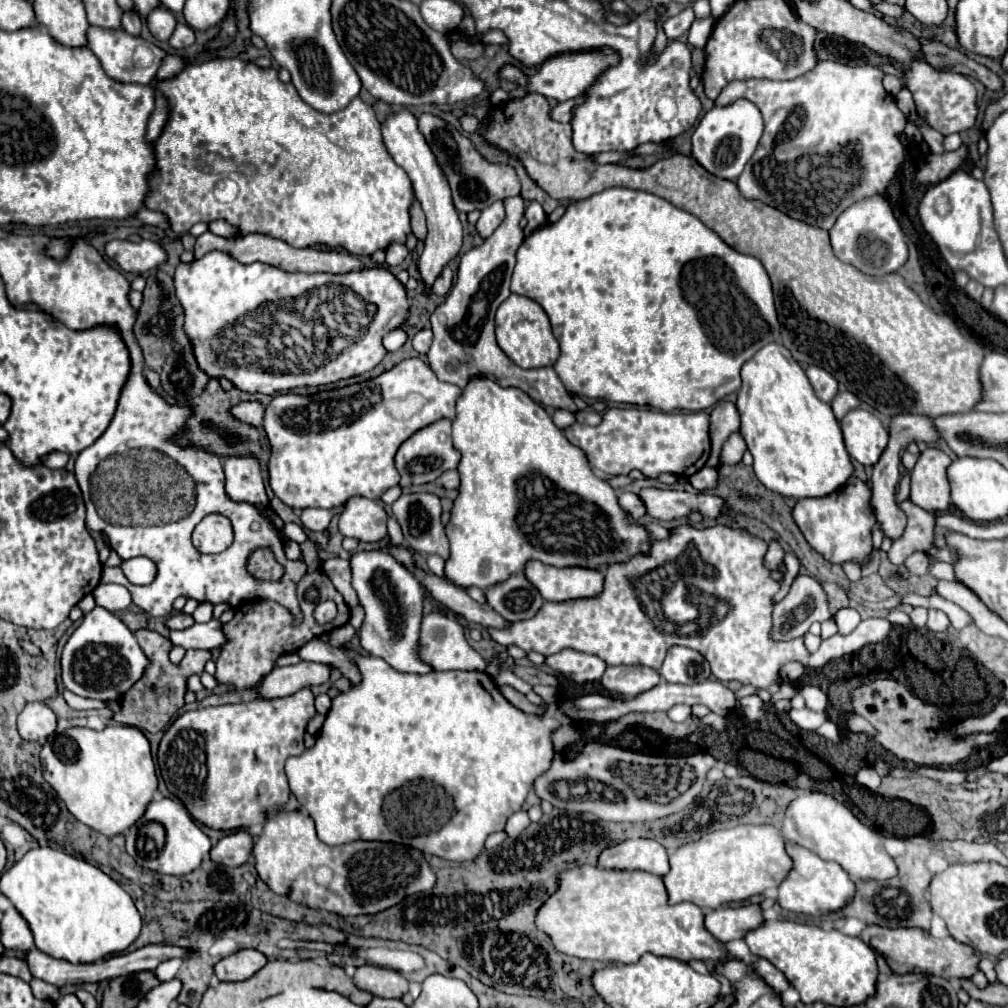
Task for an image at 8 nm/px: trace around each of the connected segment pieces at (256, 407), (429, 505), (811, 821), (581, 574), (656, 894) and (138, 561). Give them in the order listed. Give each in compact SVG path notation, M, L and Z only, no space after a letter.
M248 401L248 403L240 403L232 409L232 413L252 425L262 425L262 417L264 417L264 407L258 401Z
M432 493L400 495L392 503L406 543L418 553L436 553L448 559L448 539L440 523L440 499Z
M804 793L794 799L786 809L782 829L788 841L810 849L824 861L836 861L850 873L852 879L884 881L898 875L898 867L894 859L886 853L882 837L874 829L862 825L846 805L838 803L830 795Z
M530 561L524 575L528 577L528 581L532 581L532 585L536 585L542 599L552 603L598 597L604 589L604 575L594 569L558 569L540 561Z
M592 865L574 867L560 875L560 889L540 907L536 915L536 925L552 937L558 951L590 961L626 965L636 963L644 953L674 957L686 963L708 959L720 963L732 959L730 951L726 951L722 943L712 937L712 933L708 933L708 929L704 927L704 909L694 903L670 905L662 877L646 871L608 871Z
M136 557L122 563L122 571L134 585L148 585L156 577L156 565L148 557Z

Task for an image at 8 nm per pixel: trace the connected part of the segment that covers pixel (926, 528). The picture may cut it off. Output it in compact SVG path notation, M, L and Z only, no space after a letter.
M910 501L902 503L902 511L906 513L908 523L904 527L902 537L888 551L888 559L896 565L904 563L904 559L914 551L928 551L934 545L934 529L936 529L934 513L922 511Z

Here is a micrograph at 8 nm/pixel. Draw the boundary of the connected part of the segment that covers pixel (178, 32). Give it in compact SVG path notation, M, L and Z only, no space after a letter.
M176 23L176 29L170 37L170 47L174 49L186 49L194 43L194 31L186 23Z

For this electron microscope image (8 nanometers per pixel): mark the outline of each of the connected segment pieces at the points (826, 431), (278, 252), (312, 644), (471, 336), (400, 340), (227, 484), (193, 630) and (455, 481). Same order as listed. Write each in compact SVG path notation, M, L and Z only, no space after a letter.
M770 343L744 363L736 405L742 417L740 433L754 455L754 473L766 489L794 499L826 497L854 475L832 407L816 397L806 373L784 345Z
M206 231L202 237L196 239L196 247L194 247L194 255L196 259L204 257L206 253L210 251L226 251L230 253L232 257L236 257L240 263L254 263L254 261L262 261L262 263L268 263L268 265L274 265L274 267L280 267L284 271L304 271L304 273L332 273L332 275L340 275L340 273L352 273L352 271L360 271L364 269L366 265L354 257L354 255L348 255L348 253L340 253L340 251L320 251L320 249L312 249L312 247L306 247L306 249L296 249L292 245L288 245L286 241L280 241L280 239L274 239L274 237L268 237L268 235L260 235L260 233L254 233L254 235L246 235L246 237L240 237L240 239L222 239L210 231Z
M312 639L304 645L304 649L298 651L300 659L304 661L314 661L314 663L328 663L336 669L340 669L342 674L348 678L351 684L358 684L361 681L360 672L355 664L352 665L346 655L338 655L338 647L330 645L328 641L322 639Z
M522 195L504 199L506 217L500 227L480 245L472 247L462 255L456 283L444 303L432 313L432 331L434 341L428 351L428 363L440 381L466 387L472 379L492 379L500 387L516 387L532 401L548 407L568 409L576 413L576 405L570 393L564 389L562 381L552 367L540 369L520 369L506 353L498 347L494 337L494 313L498 305L510 295L510 277L516 263L516 249L524 241L524 231L520 229L520 219L524 217L524 199Z
M394 329L382 337L382 345L386 347L386 351L400 349L404 345L404 341L406 341L406 333L402 329Z
M228 457L224 459L224 489L230 501L236 503L250 503L254 505L266 519L268 523L276 529L278 537L282 541L288 541L284 537L284 521L270 511L270 501L264 489L264 481L260 475L260 463L256 459L234 459Z
M220 603L214 607L212 621L196 623L182 631L170 631L168 639L172 641L172 645L180 645L184 649L220 649L224 645L224 635L218 617L228 609L228 603Z
M444 471L438 479L436 479L436 485L440 485L440 487L444 487L444 489L458 489L458 485L460 485L460 475L458 475L458 471Z

